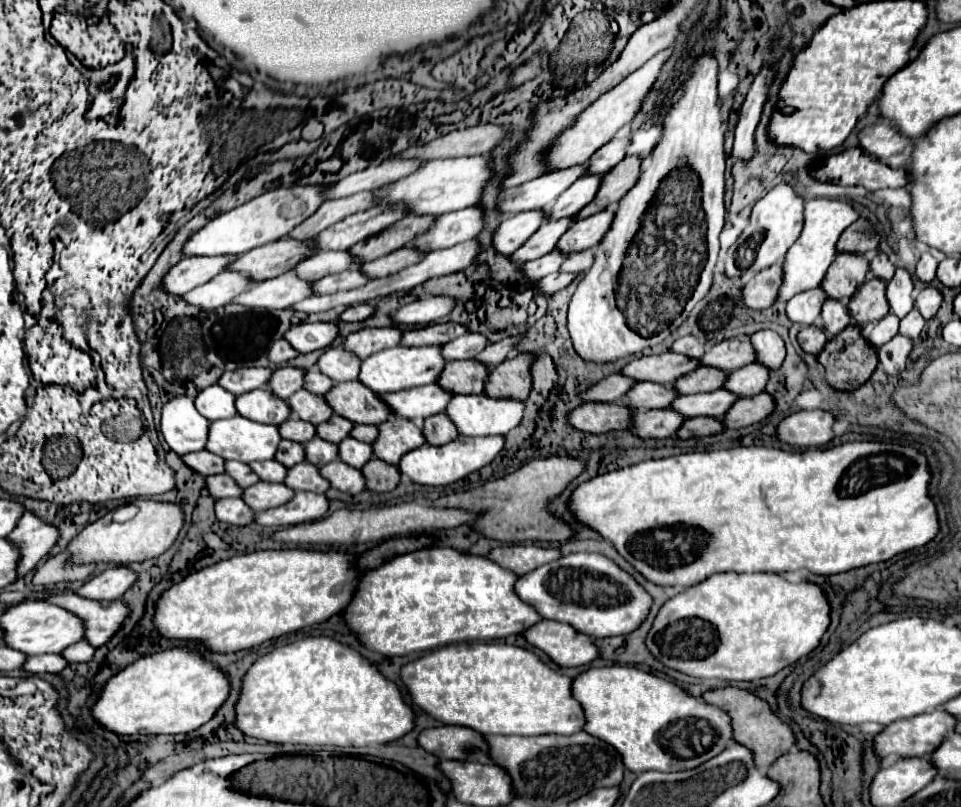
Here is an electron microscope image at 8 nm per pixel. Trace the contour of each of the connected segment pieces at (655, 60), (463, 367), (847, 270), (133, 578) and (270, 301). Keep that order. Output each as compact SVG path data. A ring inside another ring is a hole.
M664 49L660 51L658 55L654 55L644 67L640 67L636 73L630 73L620 85L616 85L612 91L604 93L598 101L594 101L590 107L586 107L576 123L566 129L558 139L556 143L552 145L550 153L548 153L548 163L558 171L558 169L566 169L566 167L572 167L572 165L578 165L578 163L586 163L592 153L596 153L598 147L606 145L616 131L620 131L624 125L628 125L636 113L642 109L644 105L644 99L646 95L650 93L654 81L658 79L658 75L662 73L662 65L670 59L672 55L672 49Z
M478 359L450 361L444 367L438 383L452 393L482 393L488 375L490 369L486 369L486 365L482 365Z
M840 253L838 261L830 265L822 281L822 289L832 299L848 301L858 291L858 287L864 283L868 271L870 271L870 263L864 255Z
M110 567L104 573L92 577L86 585L82 585L76 593L88 599L106 599L106 601L114 601L120 599L132 585L136 585L138 581L138 573L130 567Z
M290 271L282 277L272 277L266 281L260 281L252 289L240 293L234 303L246 305L246 307L262 307L262 309L284 309L298 301L304 301L306 297L312 297L314 293L314 281L300 279L298 273Z

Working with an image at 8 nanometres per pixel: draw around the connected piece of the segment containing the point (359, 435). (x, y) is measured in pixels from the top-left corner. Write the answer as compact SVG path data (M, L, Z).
M354 425L350 435L356 437L358 441L374 443L374 437L378 437L378 427L374 427L374 425Z

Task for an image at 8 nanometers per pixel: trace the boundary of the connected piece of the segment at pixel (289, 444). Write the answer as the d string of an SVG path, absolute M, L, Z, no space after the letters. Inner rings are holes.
M282 439L280 445L278 445L276 459L278 459L280 463L284 463L286 467L294 467L294 465L298 465L298 463L302 463L302 461L306 459L304 445L298 445L296 441L286 441L286 439Z

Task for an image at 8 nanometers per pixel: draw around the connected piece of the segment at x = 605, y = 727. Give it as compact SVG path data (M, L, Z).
M612 665L612 667L592 667L588 671L584 671L582 675L578 675L574 679L574 687L572 687L572 695L582 703L584 707L584 713L586 713L586 725L584 725L584 731L588 731L590 735L598 737L598 739L604 739L606 743L610 743L612 747L618 749L618 753L622 755L624 759L624 765L632 771L632 773L644 773L644 771L686 771L690 769L696 769L698 765L706 763L708 759L716 757L718 753L722 753L726 747L730 747L734 743L734 729L730 727L730 715L724 711L724 709L718 709L716 705L710 705L702 699L696 699L694 695L690 695L688 691L684 691L682 687L678 687L676 683L672 681L666 681L666 679L660 679L652 673L646 673L634 665Z

